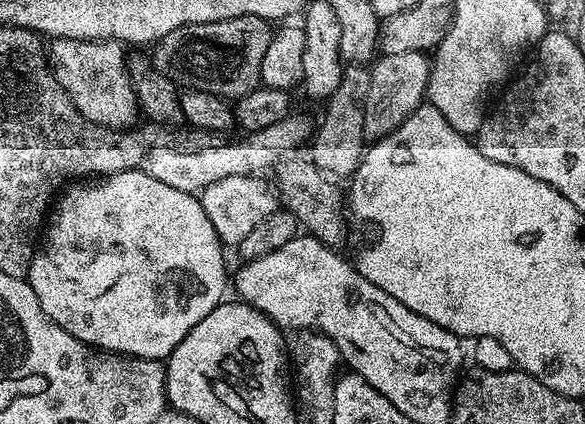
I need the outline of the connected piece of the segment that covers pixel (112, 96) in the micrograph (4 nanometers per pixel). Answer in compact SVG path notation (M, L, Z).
M53 38L47 43L46 57L52 75L86 120L111 130L137 125L138 107L126 69L126 50L121 43L102 38Z

